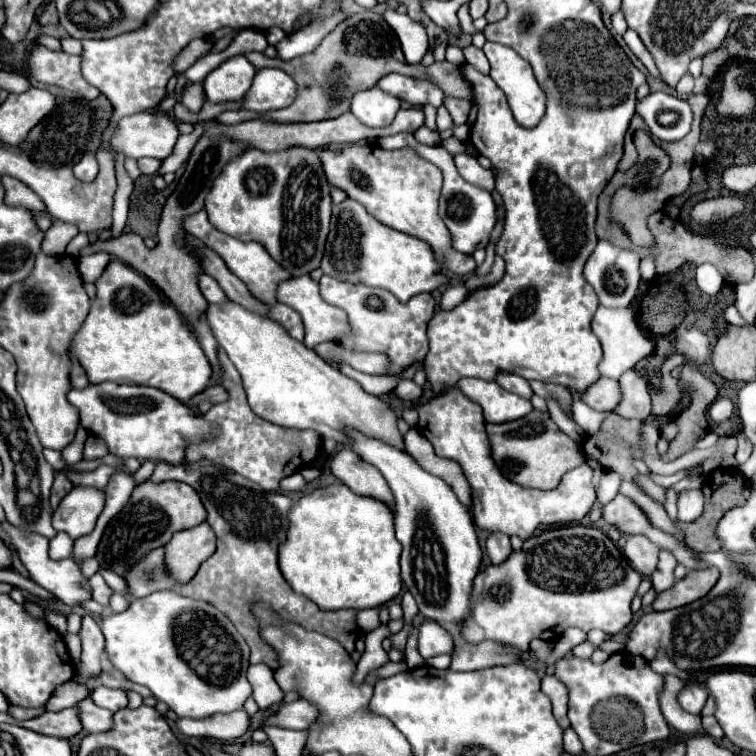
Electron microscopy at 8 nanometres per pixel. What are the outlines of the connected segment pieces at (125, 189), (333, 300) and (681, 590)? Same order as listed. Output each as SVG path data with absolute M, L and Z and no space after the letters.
M117 153L115 159L115 170L118 187L114 196L111 239L117 238L123 232L128 218L130 197L134 190L134 181L127 175L127 172L124 168L125 156L123 153Z
M323 275L319 281L321 287L321 297L335 307L341 307L347 317L349 317L349 327L351 331L347 335L341 335L337 339L337 343L343 349L351 349L351 351L367 351L367 353L383 353L389 357L389 373L385 375L399 375L403 369L407 369L409 365L413 365L415 361L423 361L427 351L429 351L429 341L427 341L427 323L431 321L433 313L435 313L435 299L431 297L431 293L419 293L415 297L411 297L407 303L401 303L393 293L389 293L387 289L381 287L369 287L369 285L361 285L361 283L345 283L345 281L337 281L333 277Z
M715 567L689 571L673 587L669 587L667 591L657 593L657 597L655 597L651 607L653 607L653 611L667 611L667 609L675 609L675 607L687 605L687 603L691 603L695 599L705 597L713 589L717 579L719 579L719 571Z

